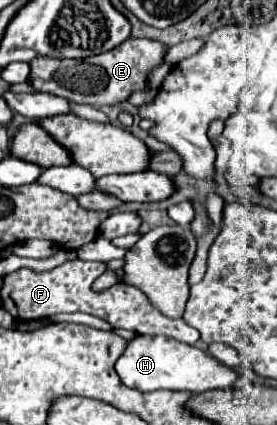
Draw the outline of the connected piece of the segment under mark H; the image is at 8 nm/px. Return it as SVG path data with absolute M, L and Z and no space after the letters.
M137 335L129 341L125 353L115 363L117 375L121 377L123 385L139 391L187 391L187 393L203 393L211 389L231 389L237 385L239 373L231 367L219 363L207 351L197 347L189 347L187 343L179 343L169 337L145 337Z

